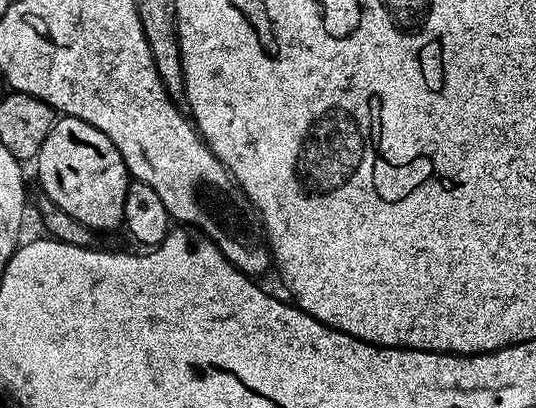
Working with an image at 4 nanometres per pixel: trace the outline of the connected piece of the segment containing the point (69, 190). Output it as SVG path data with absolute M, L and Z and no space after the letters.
M57 117L55 124L50 128L50 136L46 136L39 154L34 159L35 166L36 174L40 177L40 186L44 189L43 197L58 204L58 208L62 208L64 214L70 215L84 226L89 226L93 232L112 230L123 223L124 201L130 175L118 148L114 148L112 141L102 132L98 132L98 128L77 118Z

